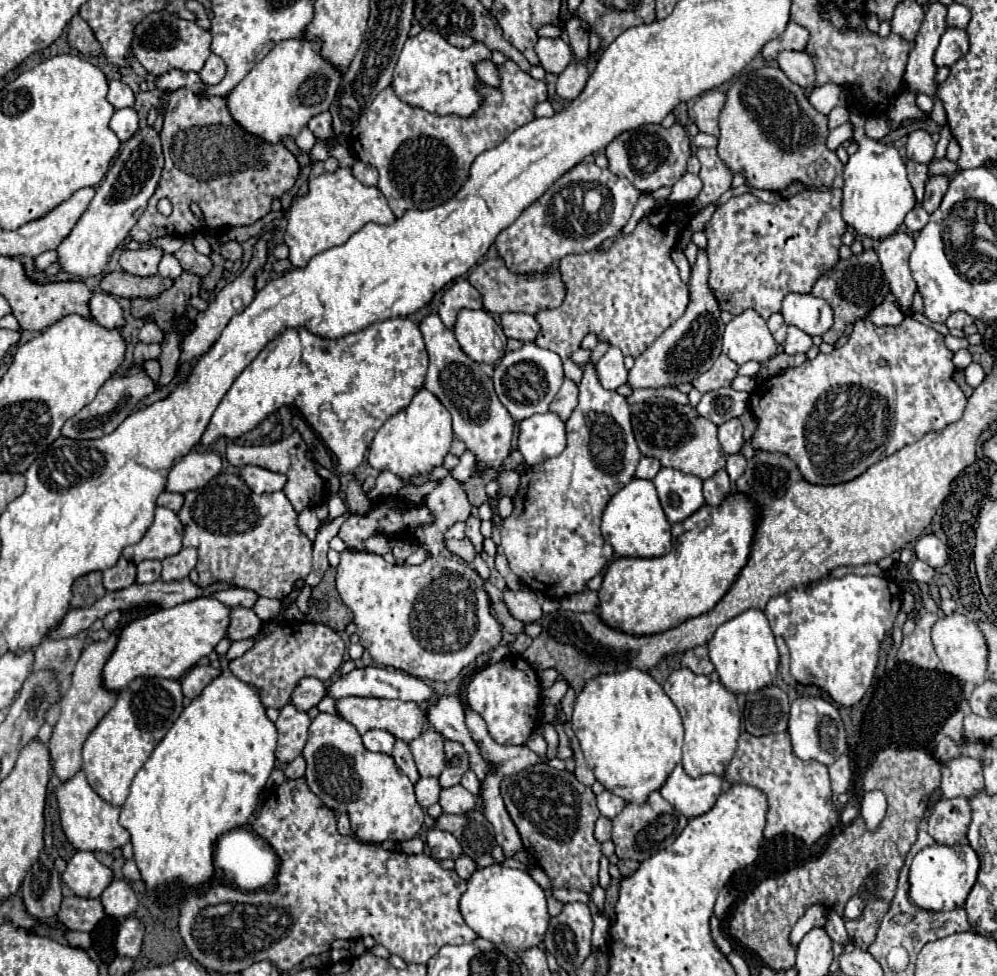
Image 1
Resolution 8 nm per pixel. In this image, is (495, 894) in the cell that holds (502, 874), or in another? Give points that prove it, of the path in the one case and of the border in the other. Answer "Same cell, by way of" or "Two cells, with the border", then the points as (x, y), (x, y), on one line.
Same cell, by way of (504, 884)

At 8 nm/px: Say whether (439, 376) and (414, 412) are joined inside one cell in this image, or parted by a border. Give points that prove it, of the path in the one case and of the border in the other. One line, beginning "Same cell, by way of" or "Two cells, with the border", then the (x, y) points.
Two cells, with the border (423, 387), (436, 396), (444, 405), (444, 408), (448, 410), (451, 416), (455, 439)

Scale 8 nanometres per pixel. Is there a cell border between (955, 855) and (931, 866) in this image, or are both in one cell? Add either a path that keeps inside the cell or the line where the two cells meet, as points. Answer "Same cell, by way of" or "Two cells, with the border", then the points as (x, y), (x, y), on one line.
Same cell, by way of (938, 863)

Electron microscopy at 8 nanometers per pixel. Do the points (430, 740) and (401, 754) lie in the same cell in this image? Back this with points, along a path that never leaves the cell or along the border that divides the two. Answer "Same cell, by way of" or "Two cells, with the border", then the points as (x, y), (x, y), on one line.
Two cells, with the border (409, 743), (410, 750), (412, 751), (412, 756), (414, 757), (419, 775), (421, 777)

